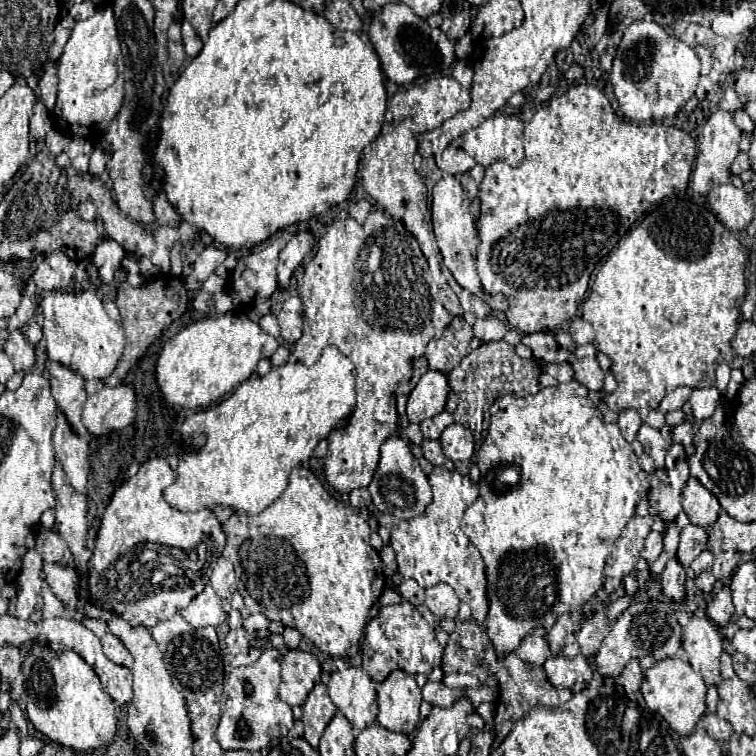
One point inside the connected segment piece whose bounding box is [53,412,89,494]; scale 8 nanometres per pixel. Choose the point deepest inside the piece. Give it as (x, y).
(70, 450)

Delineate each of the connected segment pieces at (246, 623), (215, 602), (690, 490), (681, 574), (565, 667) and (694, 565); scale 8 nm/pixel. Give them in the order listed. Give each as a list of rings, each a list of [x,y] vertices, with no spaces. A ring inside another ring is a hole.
[[[249,614],[243,620],[243,628],[245,630],[265,630],[267,624],[269,624],[269,620],[263,614]]]
[[[207,584],[201,594],[197,594],[191,604],[181,610],[181,616],[193,626],[193,628],[205,628],[205,626],[219,626],[227,620],[227,614],[223,612],[223,600],[215,594],[215,590]]]
[[[689,478],[685,482],[685,488],[681,490],[683,494],[683,510],[689,516],[691,524],[697,524],[701,528],[709,528],[721,510],[717,498],[697,480]]]
[[[677,560],[667,562],[667,566],[665,566],[663,574],[661,574],[663,594],[673,602],[681,602],[683,594],[685,594],[685,578],[687,578],[685,568]]]
[[[563,654],[553,656],[543,664],[543,668],[549,682],[557,688],[573,688],[577,682],[589,682],[593,678],[593,668],[583,654],[575,658],[567,658]]]
[[[709,550],[701,552],[693,562],[691,562],[691,570],[695,570],[697,574],[703,572],[703,570],[709,570],[711,568],[711,562],[713,562],[713,554]]]

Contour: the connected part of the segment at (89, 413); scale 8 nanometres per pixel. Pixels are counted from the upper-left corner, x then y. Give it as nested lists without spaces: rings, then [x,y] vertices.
[[[127,384],[103,386],[83,406],[83,424],[91,434],[107,434],[131,424],[137,410],[135,390]]]

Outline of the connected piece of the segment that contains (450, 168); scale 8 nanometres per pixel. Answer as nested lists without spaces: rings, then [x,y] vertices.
[[[449,144],[445,150],[443,150],[443,170],[449,172],[449,174],[463,174],[467,170],[471,170],[475,166],[475,160],[459,146],[455,144]]]

